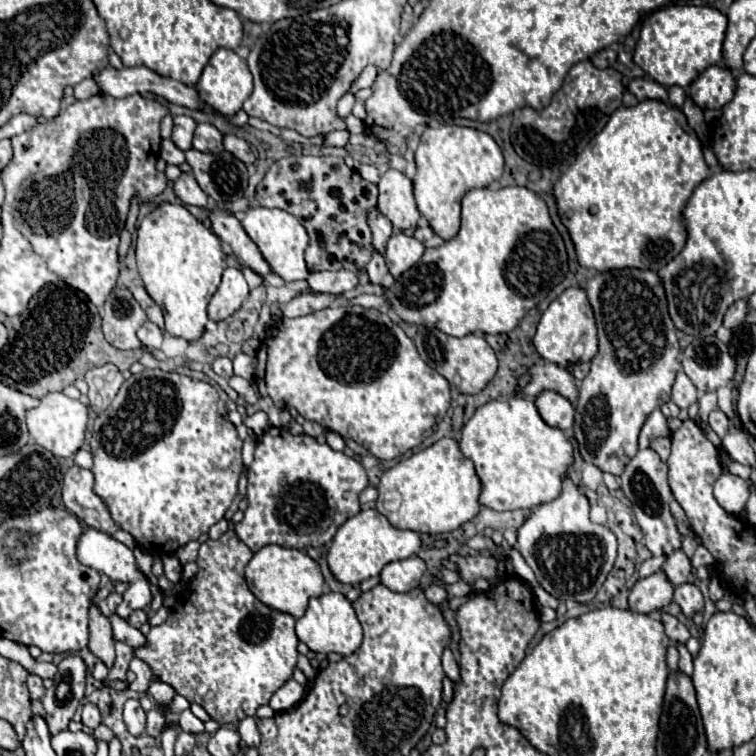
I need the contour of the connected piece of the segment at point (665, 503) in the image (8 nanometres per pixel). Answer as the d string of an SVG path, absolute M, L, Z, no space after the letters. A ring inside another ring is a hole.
M643 449L629 461L625 471L621 473L621 489L625 497L633 503L633 513L647 539L647 549L657 557L681 549L681 535L677 533L673 515L669 511L669 501L673 499L673 493L667 485L667 465L653 449Z

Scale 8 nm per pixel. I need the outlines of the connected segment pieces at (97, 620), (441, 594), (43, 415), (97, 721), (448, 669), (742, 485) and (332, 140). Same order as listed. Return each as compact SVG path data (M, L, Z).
M91 605L89 609L89 649L93 655L97 655L109 669L115 663L115 649L113 649L113 635L111 635L111 623L109 619L99 611L97 605Z
M431 583L431 585L425 589L425 595L427 595L427 599L429 599L431 603L435 603L435 605L441 605L441 603L445 601L445 597L447 597L447 591L445 591L441 585L435 585L435 583Z
M47 393L39 407L27 413L27 427L29 435L35 443L51 451L55 457L73 457L85 443L85 429L89 421L89 407L81 401L69 399L63 393Z
M93 703L83 705L83 725L91 727L91 729L101 725L101 713L99 713L97 705L93 705Z
M446 648L442 655L442 667L445 675L453 682L456 683L460 679L460 670L457 662L454 659L453 653L449 648Z
M723 473L715 483L715 499L729 515L739 515L749 497L749 483L737 475Z
M337 129L335 133L327 133L325 137L325 145L331 145L331 147L345 147L349 141L349 131L343 131L343 129Z

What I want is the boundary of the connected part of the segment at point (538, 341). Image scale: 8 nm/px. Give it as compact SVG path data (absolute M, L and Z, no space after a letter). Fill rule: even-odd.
M581 287L565 289L541 315L537 333L533 337L533 345L543 359L549 359L561 367L569 367L581 359L591 361L597 353L597 329L593 309L587 301L587 295Z

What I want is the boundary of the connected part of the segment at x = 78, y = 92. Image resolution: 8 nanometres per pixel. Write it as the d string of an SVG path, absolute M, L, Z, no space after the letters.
M85 79L85 81L81 81L81 83L75 85L75 97L81 99L81 101L85 101L87 97L99 95L99 93L101 93L101 89L99 89L99 85L97 85L95 79Z

